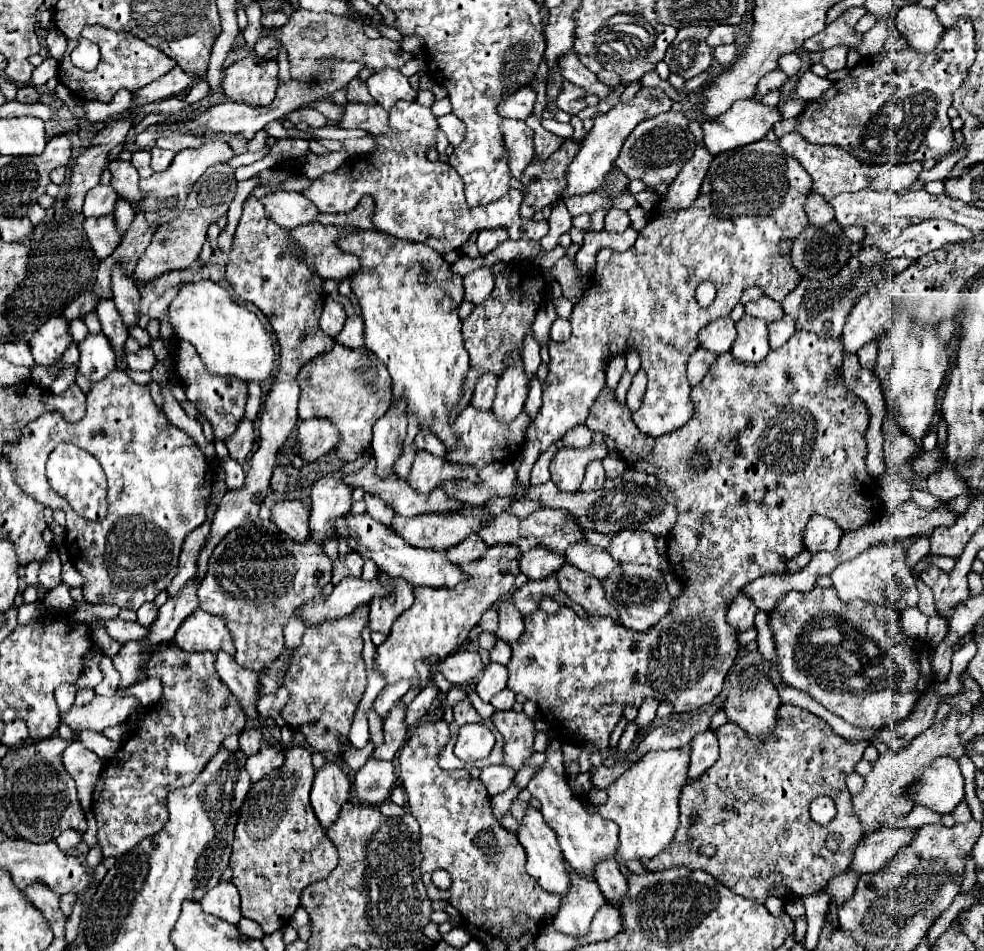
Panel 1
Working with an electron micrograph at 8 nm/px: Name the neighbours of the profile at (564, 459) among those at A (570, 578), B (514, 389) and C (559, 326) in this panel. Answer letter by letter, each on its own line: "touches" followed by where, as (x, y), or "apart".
A: apart
B: apart
C: apart

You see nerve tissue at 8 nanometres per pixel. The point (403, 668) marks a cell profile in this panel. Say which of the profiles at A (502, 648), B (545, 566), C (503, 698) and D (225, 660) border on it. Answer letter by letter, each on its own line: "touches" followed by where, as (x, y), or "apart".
A: apart
B: touches (519, 563)
C: apart
D: apart

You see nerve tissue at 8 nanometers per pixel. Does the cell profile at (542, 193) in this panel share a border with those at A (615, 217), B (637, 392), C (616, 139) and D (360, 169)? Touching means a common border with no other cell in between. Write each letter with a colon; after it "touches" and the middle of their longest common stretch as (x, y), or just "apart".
A: apart
B: apart
C: touches (566, 170)
D: touches (519, 210)

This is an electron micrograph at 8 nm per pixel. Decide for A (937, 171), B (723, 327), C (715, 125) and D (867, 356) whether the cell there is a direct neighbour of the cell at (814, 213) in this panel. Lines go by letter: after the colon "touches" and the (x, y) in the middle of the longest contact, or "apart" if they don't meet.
A: apart
B: apart
C: apart
D: apart

